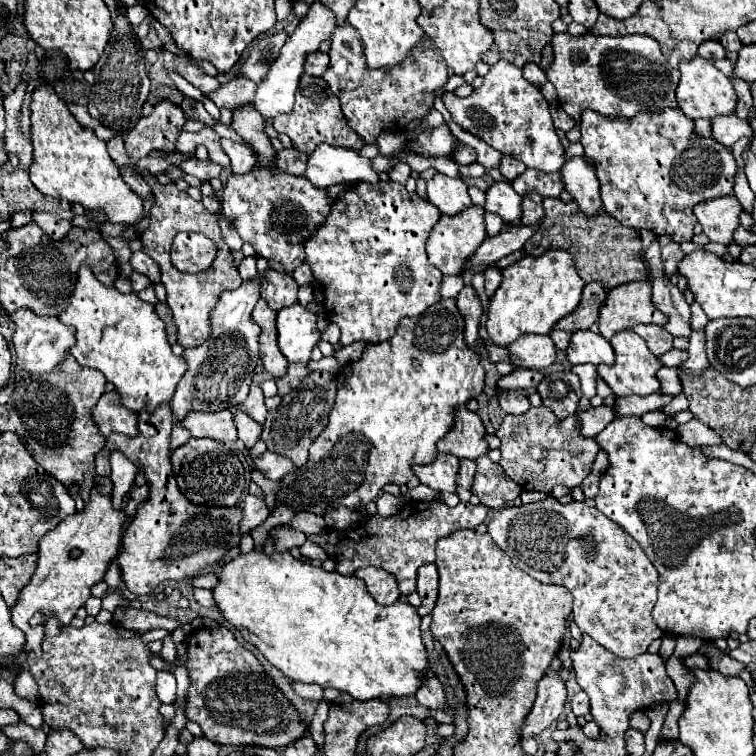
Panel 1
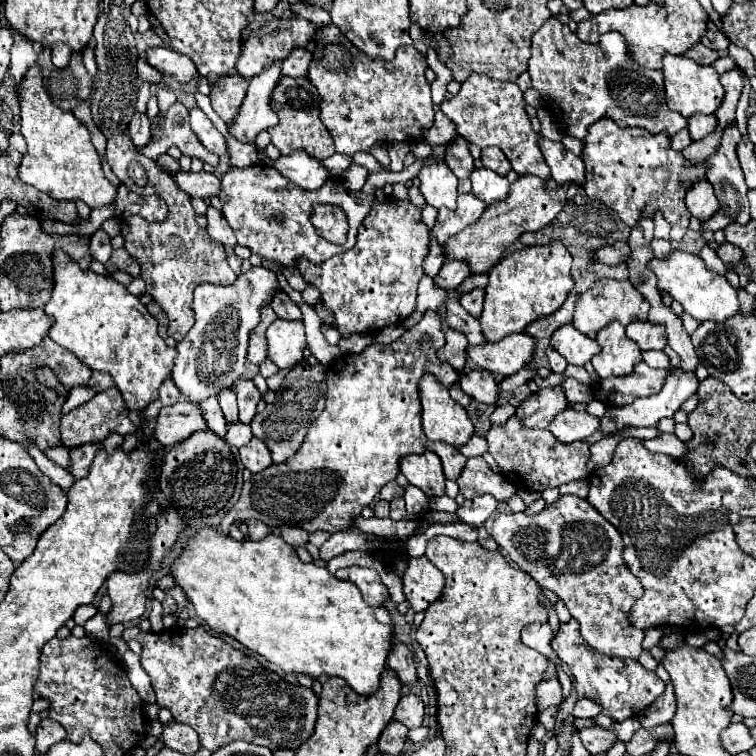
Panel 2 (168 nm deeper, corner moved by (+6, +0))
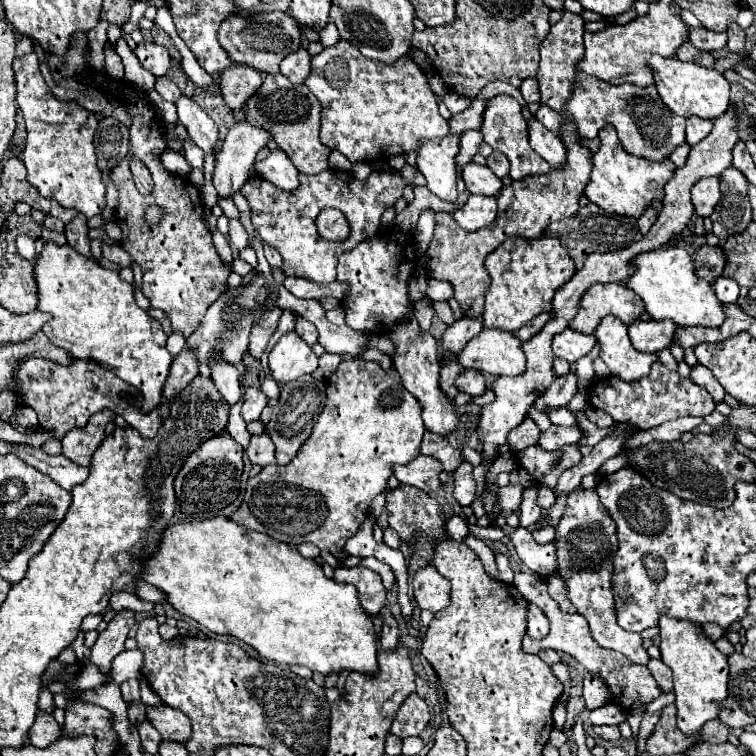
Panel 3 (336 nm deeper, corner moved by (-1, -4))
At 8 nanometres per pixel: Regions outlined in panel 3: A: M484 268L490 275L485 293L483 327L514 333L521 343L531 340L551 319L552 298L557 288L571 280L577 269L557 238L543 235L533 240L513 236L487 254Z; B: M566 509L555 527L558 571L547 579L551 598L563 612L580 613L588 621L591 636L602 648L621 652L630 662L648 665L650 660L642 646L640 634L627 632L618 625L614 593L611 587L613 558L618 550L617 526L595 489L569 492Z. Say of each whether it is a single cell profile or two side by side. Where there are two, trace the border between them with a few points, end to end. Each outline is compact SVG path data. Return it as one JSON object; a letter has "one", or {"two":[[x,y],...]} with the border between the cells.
{"A":{"two":[[548,312],[542,311],[538,315],[533,316],[513,332]]},"B":{"two":[[557,575],[564,581],[566,595],[577,612]]}}

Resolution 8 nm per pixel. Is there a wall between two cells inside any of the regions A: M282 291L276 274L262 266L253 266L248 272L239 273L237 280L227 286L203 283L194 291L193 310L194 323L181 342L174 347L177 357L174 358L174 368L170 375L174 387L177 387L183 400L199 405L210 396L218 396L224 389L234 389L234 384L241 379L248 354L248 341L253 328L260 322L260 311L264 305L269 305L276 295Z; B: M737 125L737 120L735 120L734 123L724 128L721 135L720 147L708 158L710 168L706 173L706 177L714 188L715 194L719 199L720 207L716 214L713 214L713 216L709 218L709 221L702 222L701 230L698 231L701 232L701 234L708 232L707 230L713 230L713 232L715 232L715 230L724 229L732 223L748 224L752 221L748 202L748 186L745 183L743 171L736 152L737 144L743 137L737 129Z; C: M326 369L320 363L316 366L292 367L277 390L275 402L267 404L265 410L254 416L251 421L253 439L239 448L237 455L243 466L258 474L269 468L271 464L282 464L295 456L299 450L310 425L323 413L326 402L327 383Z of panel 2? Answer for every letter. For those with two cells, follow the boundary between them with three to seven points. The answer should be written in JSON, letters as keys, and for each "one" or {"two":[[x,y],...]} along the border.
{"A":"one","B":"one","C":{"two":[[254,438],[258,437],[264,443],[274,463]]}}

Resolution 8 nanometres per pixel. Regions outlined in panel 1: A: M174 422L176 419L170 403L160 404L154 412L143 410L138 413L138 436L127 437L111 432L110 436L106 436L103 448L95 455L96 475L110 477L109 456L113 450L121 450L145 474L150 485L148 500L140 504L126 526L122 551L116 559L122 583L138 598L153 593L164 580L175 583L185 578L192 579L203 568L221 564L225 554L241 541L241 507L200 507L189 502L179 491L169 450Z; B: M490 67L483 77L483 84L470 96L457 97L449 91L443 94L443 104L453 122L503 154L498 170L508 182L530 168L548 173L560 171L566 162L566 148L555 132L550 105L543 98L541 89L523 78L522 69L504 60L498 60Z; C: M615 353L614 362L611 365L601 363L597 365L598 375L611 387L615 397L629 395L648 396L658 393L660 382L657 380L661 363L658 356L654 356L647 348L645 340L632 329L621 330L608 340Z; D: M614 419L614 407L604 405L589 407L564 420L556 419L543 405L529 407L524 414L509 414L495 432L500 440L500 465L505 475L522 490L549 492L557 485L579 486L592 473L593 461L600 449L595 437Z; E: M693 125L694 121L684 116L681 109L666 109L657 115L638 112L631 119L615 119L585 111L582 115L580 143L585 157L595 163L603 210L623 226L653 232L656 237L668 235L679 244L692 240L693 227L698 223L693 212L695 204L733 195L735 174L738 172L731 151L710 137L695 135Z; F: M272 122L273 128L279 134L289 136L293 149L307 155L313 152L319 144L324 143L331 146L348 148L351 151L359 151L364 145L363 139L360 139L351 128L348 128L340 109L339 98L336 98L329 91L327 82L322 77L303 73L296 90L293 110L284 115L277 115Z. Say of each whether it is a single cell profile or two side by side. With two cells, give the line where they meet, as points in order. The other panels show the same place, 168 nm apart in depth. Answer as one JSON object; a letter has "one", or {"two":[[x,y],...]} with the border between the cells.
{"A":"one","B":{"two":[[503,155],[505,153],[512,155],[526,168]]},"C":"one","D":{"two":[[576,415],[578,432],[584,437],[592,437],[594,439]]},"E":"one","F":"one"}

